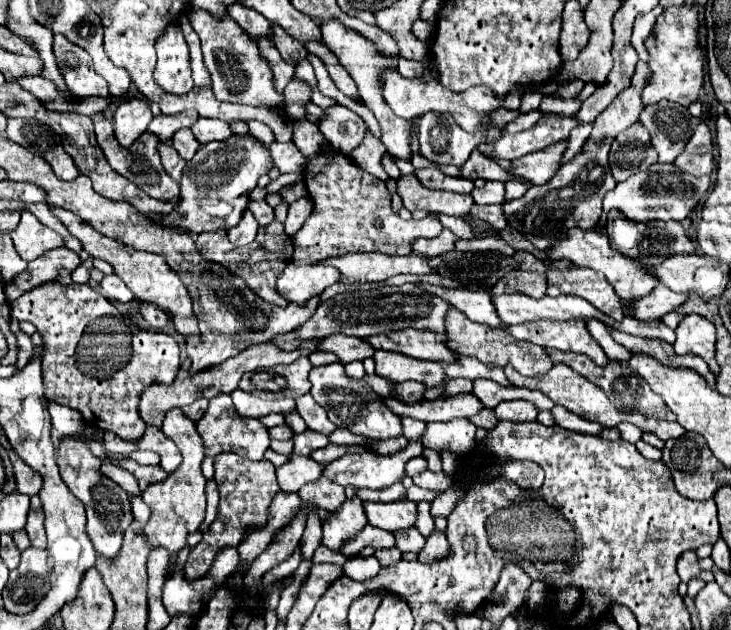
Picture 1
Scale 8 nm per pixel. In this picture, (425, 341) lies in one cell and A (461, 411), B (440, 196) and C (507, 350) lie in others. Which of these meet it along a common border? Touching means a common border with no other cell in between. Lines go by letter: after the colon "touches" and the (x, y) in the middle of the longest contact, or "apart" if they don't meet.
A: apart
B: apart
C: touches (446, 345)

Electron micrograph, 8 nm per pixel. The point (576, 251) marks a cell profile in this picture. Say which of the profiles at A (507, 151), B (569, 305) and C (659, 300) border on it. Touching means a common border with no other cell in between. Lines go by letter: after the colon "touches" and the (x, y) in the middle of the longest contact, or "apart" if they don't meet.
A: apart
B: apart
C: touches (648, 292)

